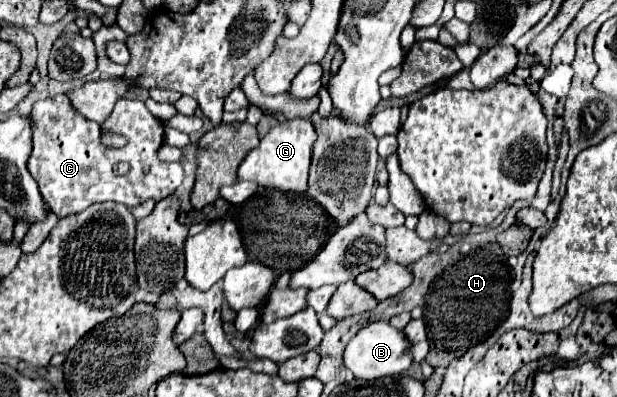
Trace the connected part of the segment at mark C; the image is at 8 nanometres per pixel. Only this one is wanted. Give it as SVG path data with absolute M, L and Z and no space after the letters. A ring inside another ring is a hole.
M66 94L36 102L30 116L32 154L28 158L28 172L38 182L44 202L59 218L108 200L126 204L128 208L140 206L146 200L158 202L170 196L184 178L180 164L158 160L158 150L164 142L164 122L154 118L140 100L118 100L104 124L86 120L70 106ZM102 128L122 134L128 144L120 150L104 148L100 144ZM144 168L148 168L146 174ZM122 169L126 169L126 173L120 174Z

